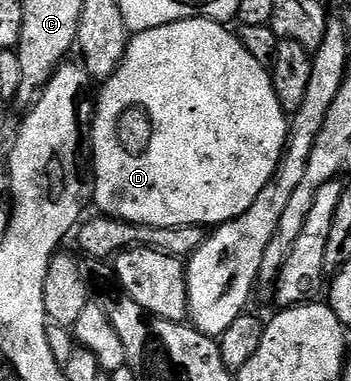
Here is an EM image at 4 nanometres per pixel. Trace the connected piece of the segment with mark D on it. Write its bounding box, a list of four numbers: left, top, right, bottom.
[91,17,290,227]

